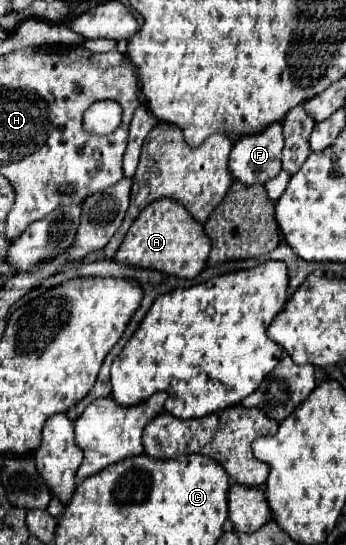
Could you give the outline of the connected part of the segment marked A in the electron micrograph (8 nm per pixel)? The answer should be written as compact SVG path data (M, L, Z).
M161 198L143 208L141 214L135 218L115 254L115 260L161 270L179 278L193 278L207 266L209 252L211 252L211 238L207 236L203 224L197 222L181 202L175 202L171 198Z

